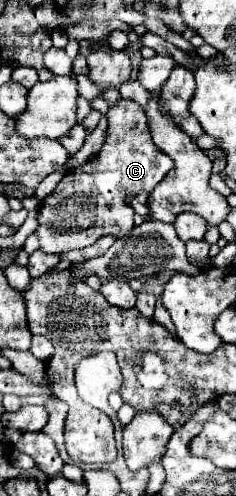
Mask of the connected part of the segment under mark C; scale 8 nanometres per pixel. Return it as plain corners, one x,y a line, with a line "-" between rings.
120,99
118,105
114,105
108,111
108,131
102,149
98,151
98,157
94,157
90,163
68,171
58,187
42,201
40,213
38,213
38,241
40,241
40,251
44,253
54,253
62,255
74,249
88,247
96,243
102,235
114,235
114,237
124,237
130,233
134,227
134,211
124,203
124,197
136,195
136,193
152,193
152,189
166,177
166,173
172,169
172,159
166,153
160,153
156,149
150,129
148,129
148,119
142,107
138,107
130,99

